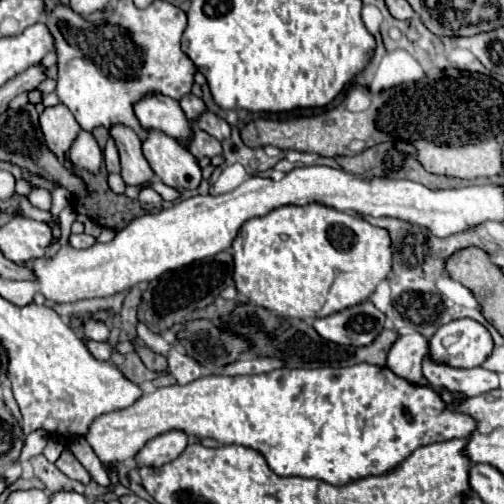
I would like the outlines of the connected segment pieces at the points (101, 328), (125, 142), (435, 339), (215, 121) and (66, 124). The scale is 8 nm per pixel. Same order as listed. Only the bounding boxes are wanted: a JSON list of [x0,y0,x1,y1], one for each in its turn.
[[85,320,109,342],[111,124,153,186],[427,318,493,368],[193,110,231,140],[39,104,81,162]]

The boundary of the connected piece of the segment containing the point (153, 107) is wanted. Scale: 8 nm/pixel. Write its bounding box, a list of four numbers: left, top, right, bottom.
[133,92,191,142]

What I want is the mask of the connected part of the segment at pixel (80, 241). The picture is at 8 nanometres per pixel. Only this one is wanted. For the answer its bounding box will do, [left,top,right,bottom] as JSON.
[69,234,95,248]

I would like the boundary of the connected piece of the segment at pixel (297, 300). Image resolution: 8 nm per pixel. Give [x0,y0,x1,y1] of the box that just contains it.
[233,204,391,318]

